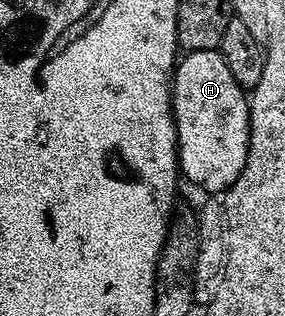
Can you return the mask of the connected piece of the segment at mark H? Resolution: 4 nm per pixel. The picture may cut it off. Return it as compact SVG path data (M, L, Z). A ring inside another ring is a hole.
M208 49L207 51L195 51L194 53L186 52L177 62L177 68L173 71L173 118L177 124L177 163L179 173L182 178L185 177L193 185L198 185L201 189L206 189L209 195L224 194L226 189L239 179L243 167L247 163L249 154L249 97L246 90L241 88L241 84L231 75L231 67L227 67L227 59L217 49Z

